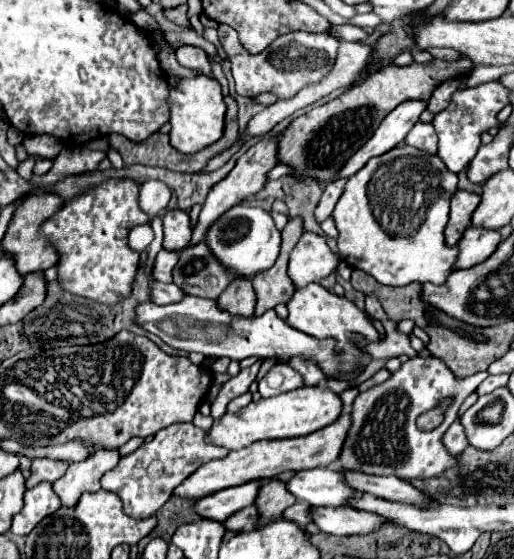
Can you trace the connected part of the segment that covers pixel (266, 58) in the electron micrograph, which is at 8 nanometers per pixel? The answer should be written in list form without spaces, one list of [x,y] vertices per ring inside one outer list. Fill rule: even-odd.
[[[226,24],[218,26],[218,36],[220,44],[226,50],[232,70],[234,70],[234,82],[236,82],[236,92],[240,96],[254,98],[262,92],[272,92],[280,100],[296,96],[304,86],[322,82],[322,78],[332,70],[340,40],[332,34],[310,34],[310,32],[288,32],[278,36],[264,52],[260,54],[248,54],[244,46],[238,40],[236,30],[232,30]]]

